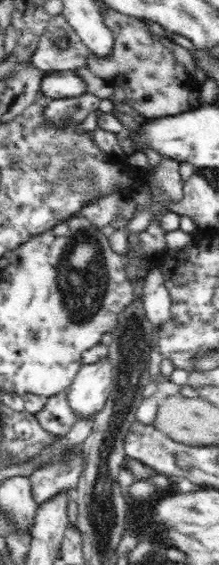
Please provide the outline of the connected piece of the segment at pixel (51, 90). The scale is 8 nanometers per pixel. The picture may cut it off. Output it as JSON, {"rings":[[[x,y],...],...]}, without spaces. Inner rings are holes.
{"rings":[[[52,72],[42,80],[41,92],[37,94],[36,100],[40,98],[41,94],[47,96],[50,100],[74,98],[88,93],[87,88],[86,82],[80,76],[77,76],[75,72]]]}

